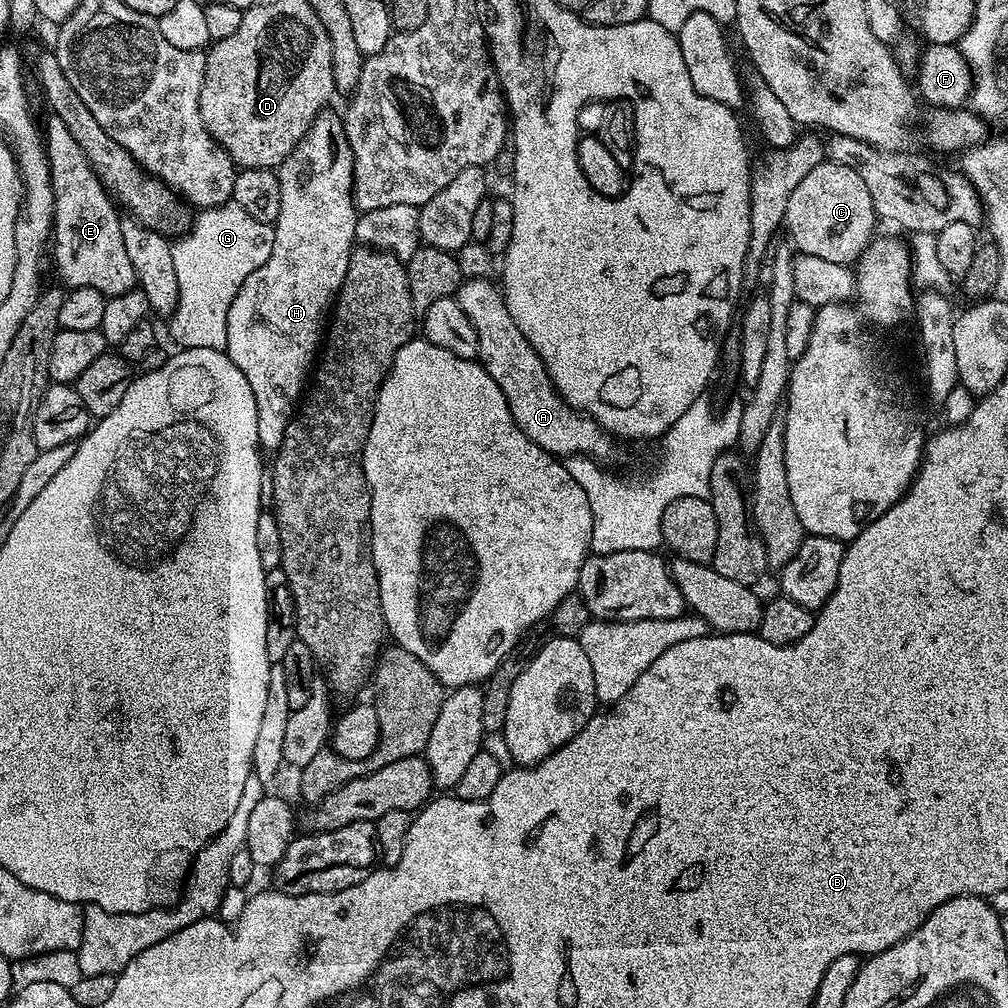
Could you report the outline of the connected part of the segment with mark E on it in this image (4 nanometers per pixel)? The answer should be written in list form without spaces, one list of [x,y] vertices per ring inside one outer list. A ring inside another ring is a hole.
[[[49,115],[48,121],[42,124],[42,135],[45,154],[48,156],[48,173],[52,179],[52,226],[50,240],[56,245],[51,245],[50,252],[56,255],[56,268],[63,283],[69,289],[93,288],[103,296],[117,296],[123,292],[137,287],[134,266],[130,266],[130,257],[126,255],[126,245],[122,242],[121,215],[108,191],[100,184],[99,178],[94,174],[86,154],[82,154],[82,146],[74,142],[70,130],[66,130],[62,118]]]

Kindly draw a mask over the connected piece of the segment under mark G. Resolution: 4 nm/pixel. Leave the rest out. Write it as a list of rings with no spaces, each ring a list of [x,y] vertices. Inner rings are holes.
[[[234,202],[219,204],[217,208],[206,208],[195,213],[194,219],[183,236],[171,241],[174,256],[174,274],[178,276],[178,302],[176,310],[167,321],[172,336],[180,348],[219,348],[227,349],[226,318],[230,314],[230,302],[234,302],[234,294],[270,258],[270,250],[274,250],[274,227],[250,218],[242,206]]]

